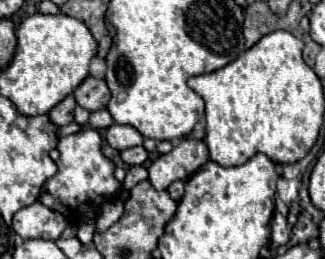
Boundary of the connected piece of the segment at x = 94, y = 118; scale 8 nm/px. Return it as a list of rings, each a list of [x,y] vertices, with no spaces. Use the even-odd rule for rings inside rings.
[[[100,109],[100,111],[94,111],[94,113],[90,113],[90,127],[94,127],[94,129],[106,129],[106,127],[110,127],[112,123],[114,123],[114,119],[112,119],[112,115],[108,113],[108,109]]]

